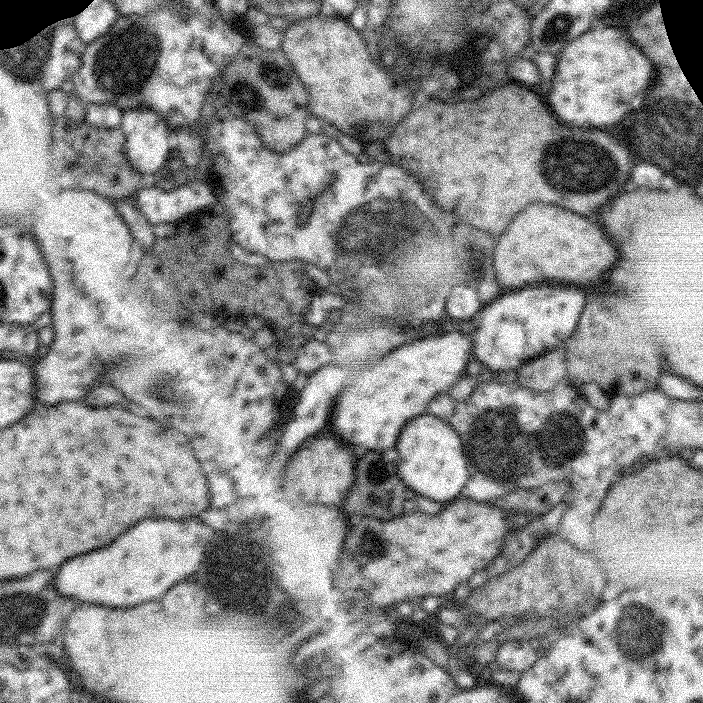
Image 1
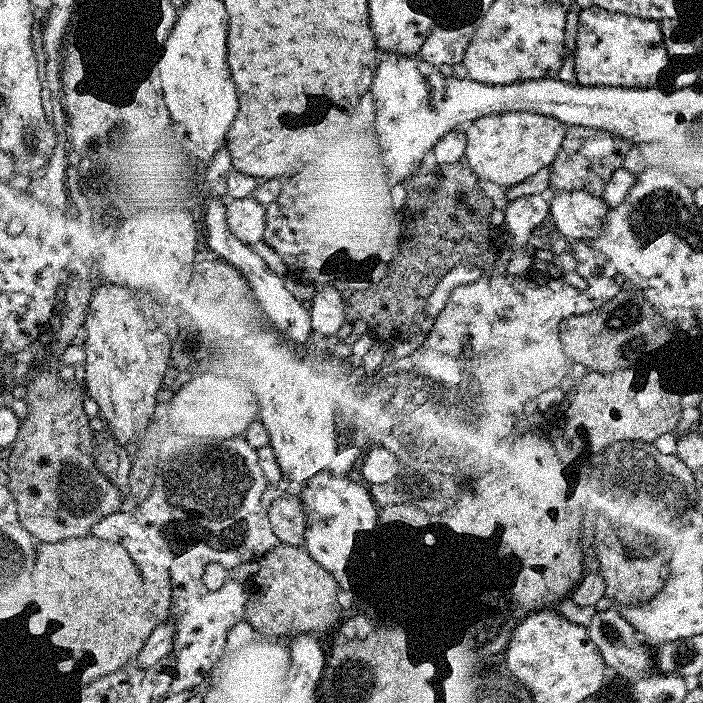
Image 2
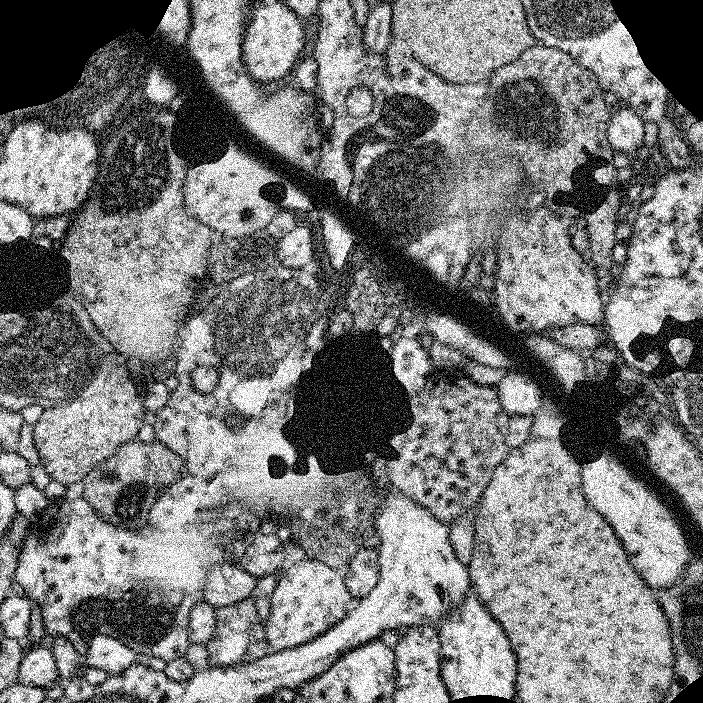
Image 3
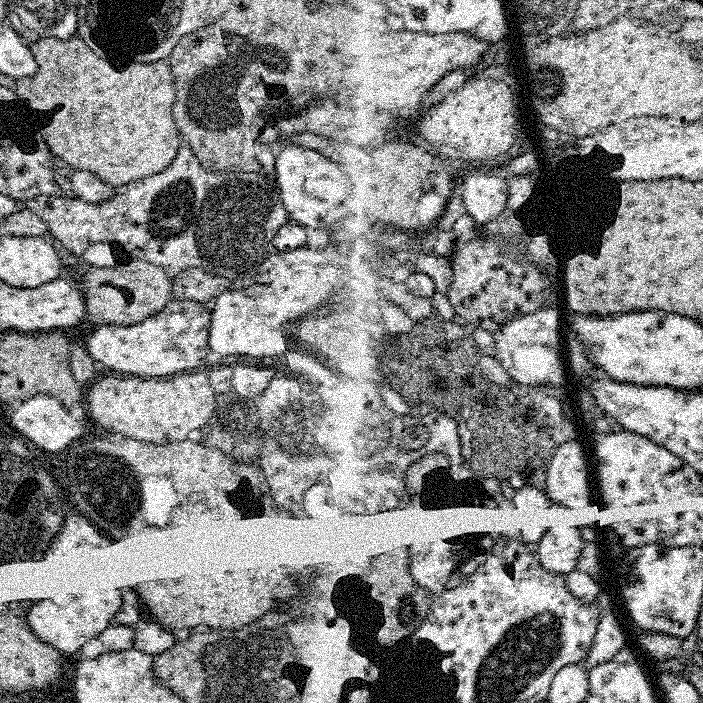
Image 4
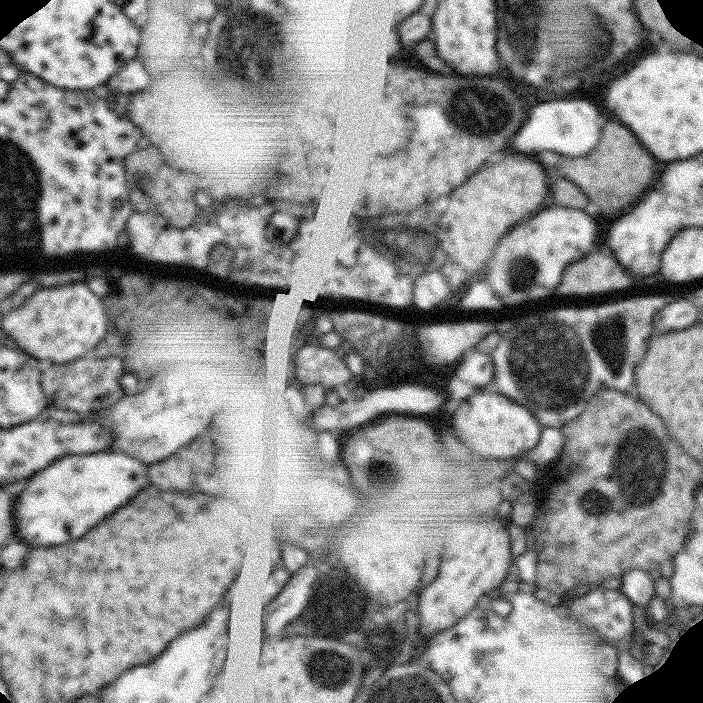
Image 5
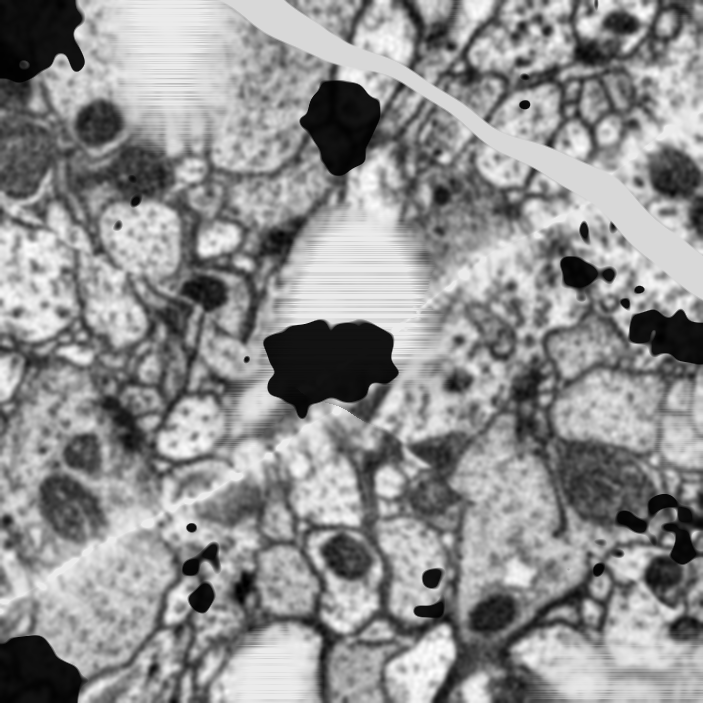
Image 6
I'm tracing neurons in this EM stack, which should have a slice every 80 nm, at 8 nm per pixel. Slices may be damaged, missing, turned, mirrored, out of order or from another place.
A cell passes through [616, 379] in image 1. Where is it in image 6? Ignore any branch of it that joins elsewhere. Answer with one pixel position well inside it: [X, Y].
[287, 584]

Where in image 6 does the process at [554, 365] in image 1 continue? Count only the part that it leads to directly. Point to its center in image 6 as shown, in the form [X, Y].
[277, 522]

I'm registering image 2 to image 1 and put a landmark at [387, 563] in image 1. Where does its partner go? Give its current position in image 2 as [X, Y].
[127, 339]

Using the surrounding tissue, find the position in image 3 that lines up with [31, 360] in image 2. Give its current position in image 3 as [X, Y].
[623, 206]

